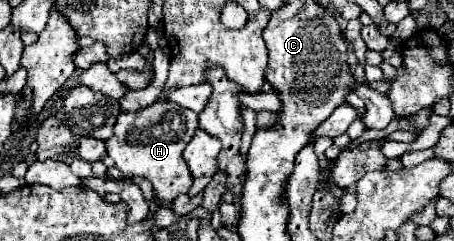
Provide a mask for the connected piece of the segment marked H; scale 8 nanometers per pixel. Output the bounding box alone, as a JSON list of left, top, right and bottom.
[106,101,198,201]

